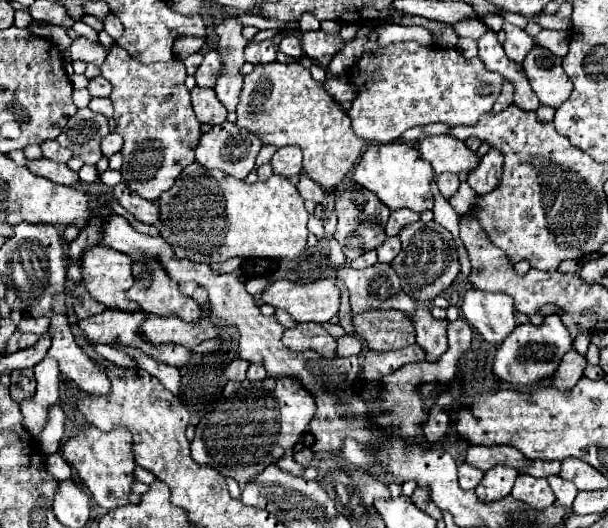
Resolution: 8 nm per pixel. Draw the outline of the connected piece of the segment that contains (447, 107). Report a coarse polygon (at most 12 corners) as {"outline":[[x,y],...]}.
{"outline":[[372,32],[354,134],[474,126],[504,86],[478,56]]}

